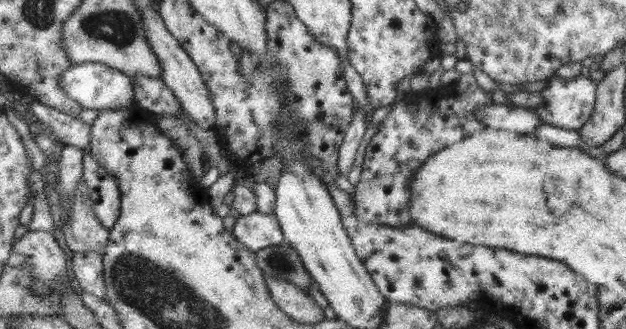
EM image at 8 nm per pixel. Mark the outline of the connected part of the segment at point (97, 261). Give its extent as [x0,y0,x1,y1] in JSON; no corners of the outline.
[71,251,106,301]

